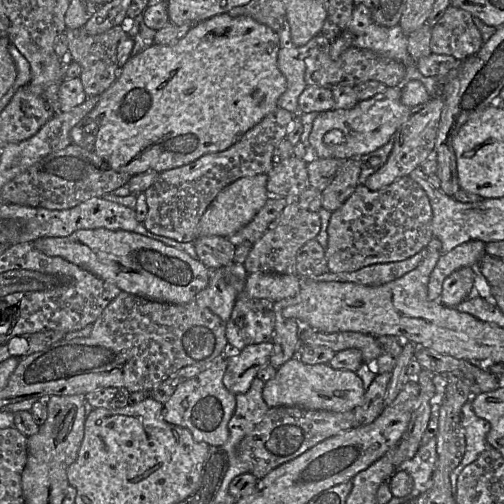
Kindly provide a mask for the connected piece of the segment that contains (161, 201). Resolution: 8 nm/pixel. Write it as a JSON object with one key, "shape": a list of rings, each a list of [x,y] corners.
{"shape":[[[277,107],[230,148],[205,154],[189,164],[160,173],[144,192],[148,206],[143,221],[145,228],[153,234],[178,242],[194,242],[198,237],[198,224],[202,215],[220,191],[240,178],[267,174],[273,168],[275,147],[287,136],[294,116]]]}

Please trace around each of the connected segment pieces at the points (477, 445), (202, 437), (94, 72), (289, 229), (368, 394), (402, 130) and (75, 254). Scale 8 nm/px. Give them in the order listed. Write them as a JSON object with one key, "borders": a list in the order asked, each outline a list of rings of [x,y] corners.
{"borders":[[[[471,401],[462,407],[461,424],[465,431],[466,450],[461,463],[450,474],[451,492],[454,497],[456,497],[457,479],[462,470],[482,452],[492,448],[486,439],[490,423],[475,414]]],[[[221,355],[195,377],[181,383],[164,404],[164,419],[171,424],[187,428],[197,442],[206,442],[210,446],[225,444],[229,439],[228,423],[236,406],[236,395],[223,384],[226,368],[227,357]]],[[[126,20],[118,26],[98,35],[85,34],[84,28],[72,30],[66,29],[65,35],[68,39],[68,51],[72,61],[78,63],[81,68],[80,80],[88,97],[100,96],[118,78],[121,67],[117,62],[117,48],[127,33],[133,30],[135,20]]],[[[290,199],[280,215],[269,226],[264,235],[253,244],[244,262],[248,274],[255,272],[297,275],[296,256],[299,249],[308,241],[314,240],[321,229],[318,212],[299,206],[296,199]]],[[[379,373],[375,376],[369,388],[365,390],[363,401],[354,411],[353,427],[372,423],[384,410],[386,389],[391,379],[391,373]]],[[[437,95],[426,103],[410,108],[409,116],[393,135],[393,147],[386,162],[366,179],[364,185],[368,189],[381,189],[396,179],[409,175],[428,158],[435,146],[443,104],[442,97]]],[[[106,228],[81,229],[66,237],[41,237],[32,243],[47,256],[62,257],[97,277],[115,284],[122,291],[159,302],[186,304],[208,285],[210,279],[211,270],[199,259],[194,259],[184,251],[134,232],[112,231]]]]}

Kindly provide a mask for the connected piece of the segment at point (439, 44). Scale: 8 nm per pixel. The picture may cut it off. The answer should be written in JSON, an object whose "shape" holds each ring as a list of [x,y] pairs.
{"shape":[[[450,5],[431,29],[430,50],[464,60],[483,44],[481,34],[466,10]]]}

